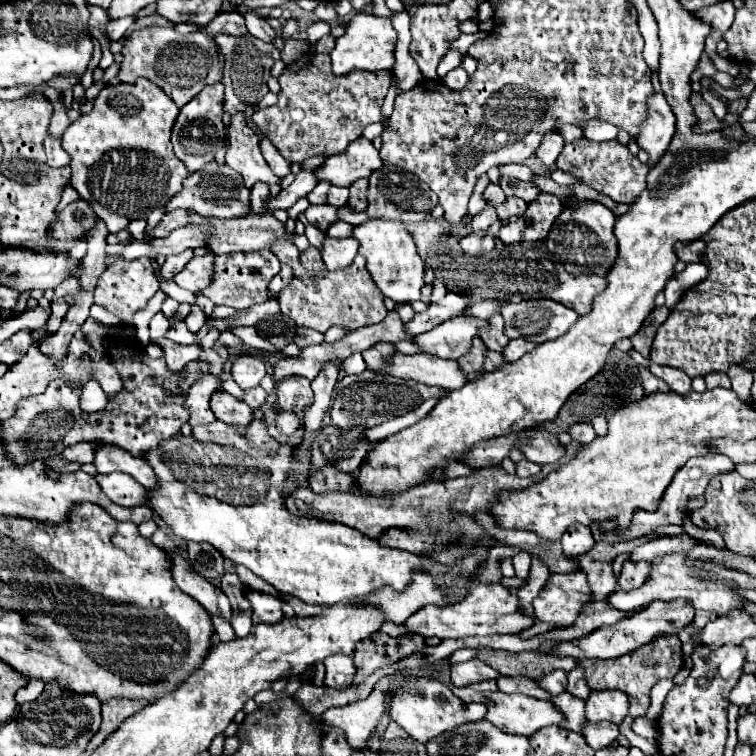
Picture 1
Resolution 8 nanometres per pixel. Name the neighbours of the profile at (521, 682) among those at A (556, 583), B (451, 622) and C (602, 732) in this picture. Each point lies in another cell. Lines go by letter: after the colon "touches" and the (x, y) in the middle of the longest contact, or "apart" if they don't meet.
A: apart
B: apart
C: apart

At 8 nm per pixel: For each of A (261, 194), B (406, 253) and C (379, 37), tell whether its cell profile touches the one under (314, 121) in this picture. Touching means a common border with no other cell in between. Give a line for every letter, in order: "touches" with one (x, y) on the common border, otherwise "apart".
A: apart
B: apart
C: touches (352, 71)

